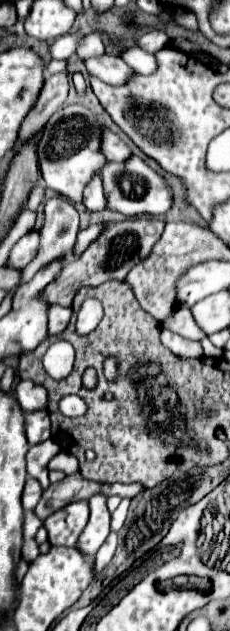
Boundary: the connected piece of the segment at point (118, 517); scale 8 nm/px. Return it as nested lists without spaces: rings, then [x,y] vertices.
[[[124,498],[124,500],[120,502],[120,506],[112,512],[112,526],[110,526],[110,530],[112,530],[112,532],[118,532],[118,530],[124,526],[128,506],[130,506],[130,498]]]

